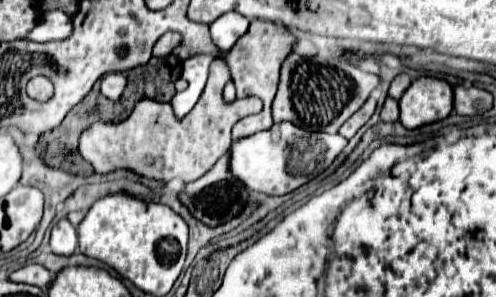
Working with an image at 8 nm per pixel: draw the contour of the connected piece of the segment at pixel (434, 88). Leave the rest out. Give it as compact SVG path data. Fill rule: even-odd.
M416 78L400 98L400 122L418 128L446 118L452 112L452 86L442 78Z

